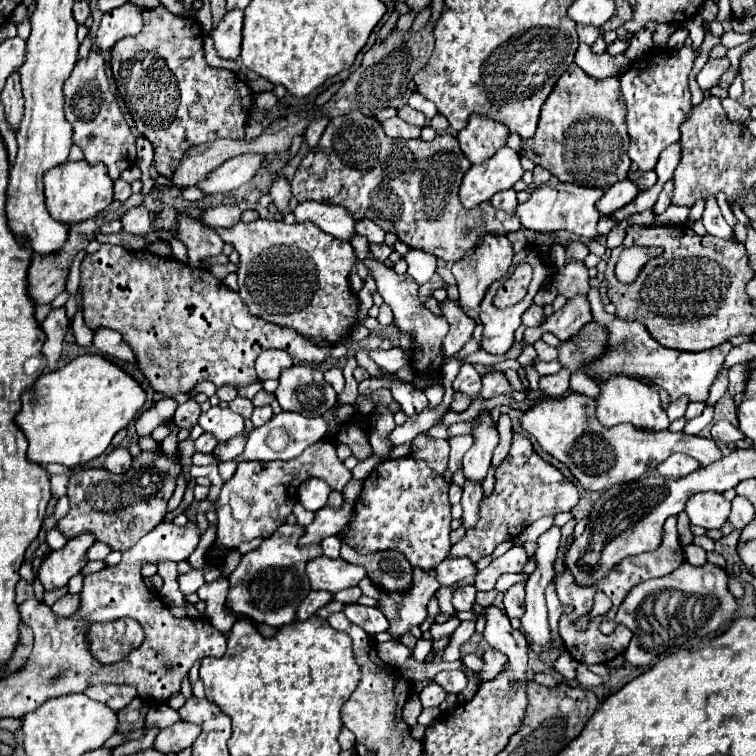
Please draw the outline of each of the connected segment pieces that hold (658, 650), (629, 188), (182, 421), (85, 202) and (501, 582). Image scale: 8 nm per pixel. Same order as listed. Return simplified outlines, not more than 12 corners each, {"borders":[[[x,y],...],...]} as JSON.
{"borders":[[[682,563],[632,587],[616,621],[646,667],[722,633],[730,575]],[[628,179],[604,191],[596,209],[614,213],[638,195]],[[186,401],[176,409],[174,423],[192,429],[200,417],[200,405]],[[66,161],[44,175],[60,223],[104,211],[114,181],[104,163]],[[502,575],[496,589],[504,593],[514,583],[528,581],[528,575]]]}

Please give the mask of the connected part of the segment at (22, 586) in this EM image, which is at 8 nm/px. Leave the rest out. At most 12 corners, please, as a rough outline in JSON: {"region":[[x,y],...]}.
{"region":[[20,579],[16,585],[18,605],[34,597],[32,585]]}

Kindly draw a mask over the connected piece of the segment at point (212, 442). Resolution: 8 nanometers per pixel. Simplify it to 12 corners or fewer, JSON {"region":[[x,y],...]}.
{"region":[[202,435],[194,441],[196,451],[212,453],[216,437]]}

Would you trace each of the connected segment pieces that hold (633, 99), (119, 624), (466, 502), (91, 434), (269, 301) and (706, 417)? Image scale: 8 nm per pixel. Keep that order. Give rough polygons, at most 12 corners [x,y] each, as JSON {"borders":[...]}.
{"borders":[[[692,47],[620,75],[632,169],[652,171],[692,111]],[[134,619],[92,625],[88,639],[102,663],[140,647],[144,631]],[[464,485],[462,525],[472,529],[478,523],[482,487]],[[102,355],[38,377],[30,461],[86,465],[146,403]],[[312,223],[216,229],[240,297],[306,339],[358,323],[356,253]],[[706,407],[700,417],[686,423],[684,431],[698,433],[712,421],[712,407]]]}

